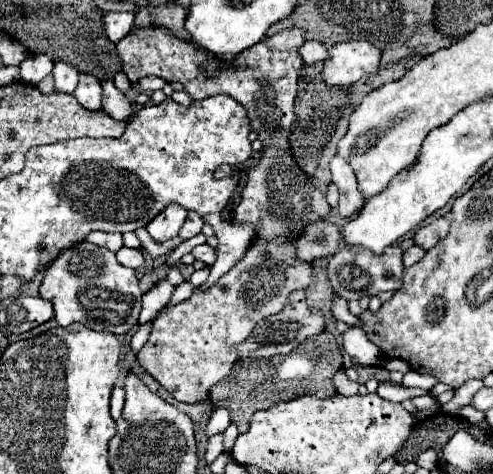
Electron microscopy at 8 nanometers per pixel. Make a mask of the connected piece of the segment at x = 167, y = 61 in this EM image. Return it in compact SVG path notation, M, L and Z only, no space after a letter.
M146 26L134 34L128 34L124 40L118 42L118 56L124 64L124 74L128 76L130 82L136 84L144 76L158 76L166 82L172 82L173 74L186 74L182 78L182 84L184 85L184 92L190 94L192 100L202 100L202 98L216 96L216 94L232 96L234 100L238 100L246 108L246 112L250 116L252 130L258 132L258 138L264 142L262 156L248 172L248 180L246 180L246 186L242 190L242 202L234 210L234 222L252 222L258 228L258 236L254 240L254 246L250 246L250 252L246 252L242 262L238 262L210 290L196 288L194 294L186 302L172 306L164 314L160 314L154 320L148 342L138 352L138 362L142 364L142 368L160 386L164 386L178 402L194 404L194 402L206 400L208 390L230 374L230 368L236 362L234 344L240 344L242 340L246 340L246 336L250 336L250 332L258 320L262 320L274 312L280 312L284 308L290 292L306 290L308 284L312 282L312 264L306 264L306 262L294 258L292 240L298 236L300 228L304 228L306 224L310 224L314 220L326 218L332 208L328 206L326 196L312 184L312 178L306 176L298 168L298 164L292 158L290 146L288 146L290 128L294 122L296 80L298 80L300 70L304 66L304 62L298 54L302 44L304 44L304 36L300 30L296 30L296 28L294 30L292 28L282 30L280 34L274 34L272 38L268 38L264 44L256 44L248 52L238 54L234 58L234 68L238 68L238 70L230 68L230 70L222 70L218 78L206 78L200 64L218 64L218 60L214 60L214 58L208 60L208 56L204 52L200 54L200 50L170 36L170 32L166 34L164 28Z

